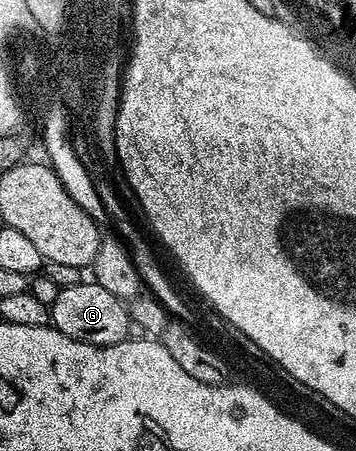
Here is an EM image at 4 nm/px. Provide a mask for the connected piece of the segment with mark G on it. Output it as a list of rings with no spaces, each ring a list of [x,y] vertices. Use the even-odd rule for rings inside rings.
[[[83,279],[75,286],[60,288],[57,299],[50,306],[50,324],[61,335],[90,345],[116,345],[128,340],[133,322],[128,306],[110,291],[98,285],[94,279]]]

